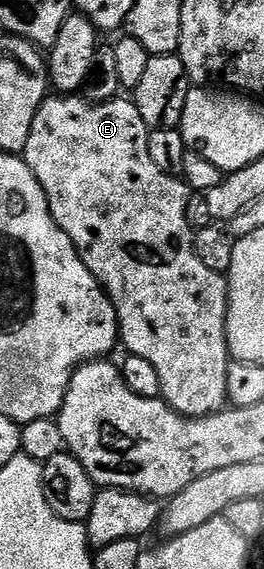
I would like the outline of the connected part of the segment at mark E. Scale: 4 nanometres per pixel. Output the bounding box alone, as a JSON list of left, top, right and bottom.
[21,93,229,419]

